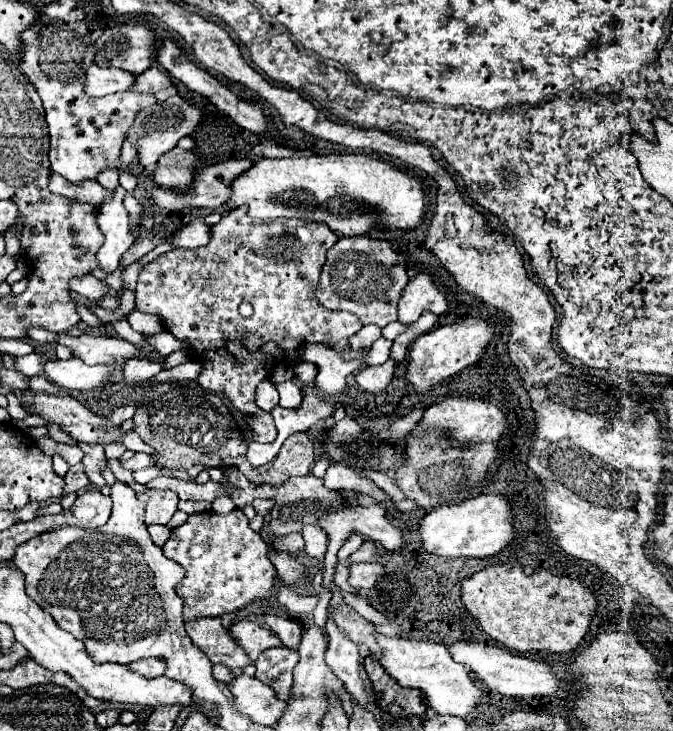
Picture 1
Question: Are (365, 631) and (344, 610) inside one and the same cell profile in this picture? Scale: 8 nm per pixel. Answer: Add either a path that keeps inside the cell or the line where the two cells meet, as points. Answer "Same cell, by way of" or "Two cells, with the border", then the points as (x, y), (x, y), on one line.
Same cell, by way of (351, 625)

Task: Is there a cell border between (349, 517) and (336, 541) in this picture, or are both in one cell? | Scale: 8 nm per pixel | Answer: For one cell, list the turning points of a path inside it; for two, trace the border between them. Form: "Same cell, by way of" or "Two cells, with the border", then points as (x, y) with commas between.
Same cell, by way of (341, 529)

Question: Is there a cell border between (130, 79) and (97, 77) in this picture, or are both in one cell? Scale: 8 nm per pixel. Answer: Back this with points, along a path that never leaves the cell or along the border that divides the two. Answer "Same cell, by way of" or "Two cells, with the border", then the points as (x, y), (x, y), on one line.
Same cell, by way of (121, 78)

